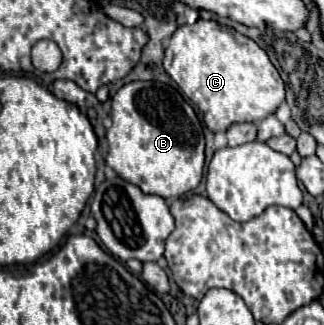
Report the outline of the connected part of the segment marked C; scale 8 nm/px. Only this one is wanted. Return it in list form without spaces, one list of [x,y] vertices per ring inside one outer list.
[[[214,20],[180,26],[165,49],[163,68],[181,94],[202,112],[212,132],[226,132],[234,122],[260,122],[286,100],[284,82],[268,54],[250,38]]]

